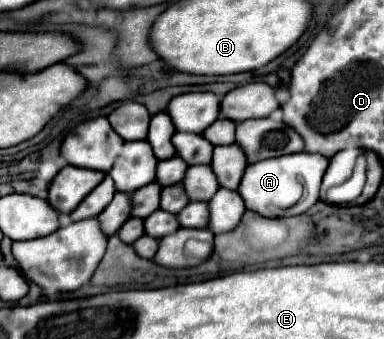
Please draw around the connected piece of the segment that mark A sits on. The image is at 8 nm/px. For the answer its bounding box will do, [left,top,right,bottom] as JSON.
[240,152,328,218]

